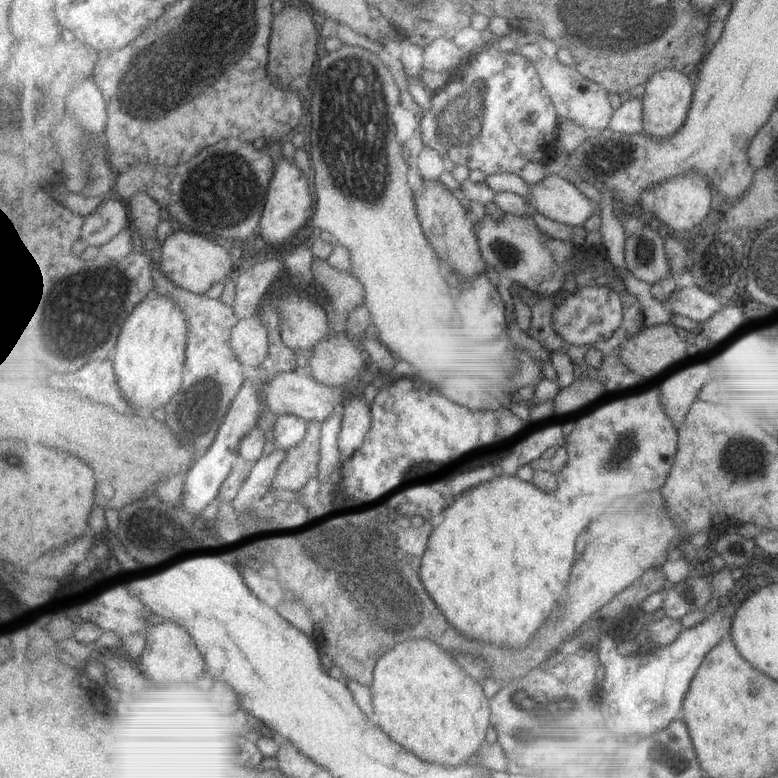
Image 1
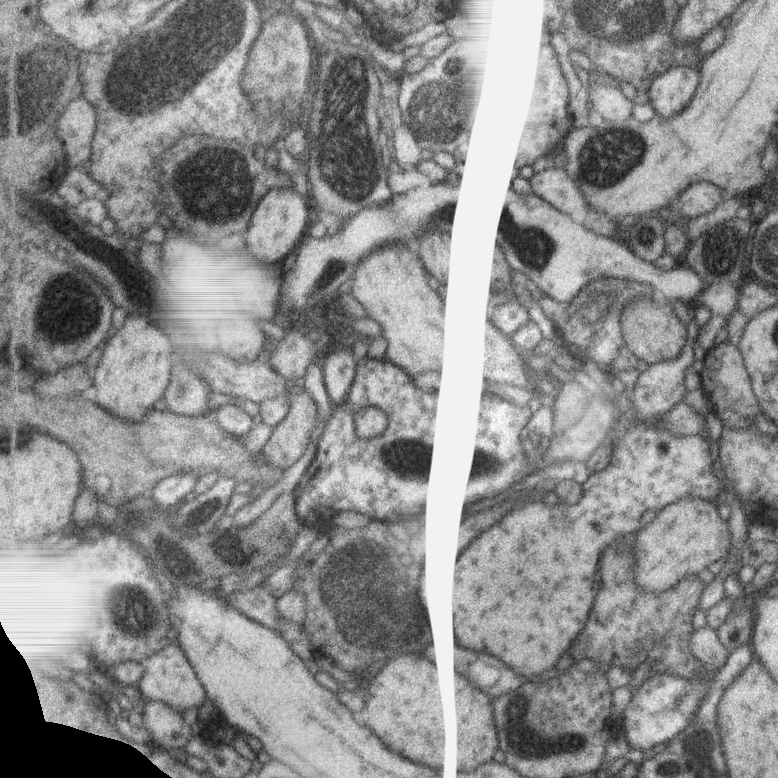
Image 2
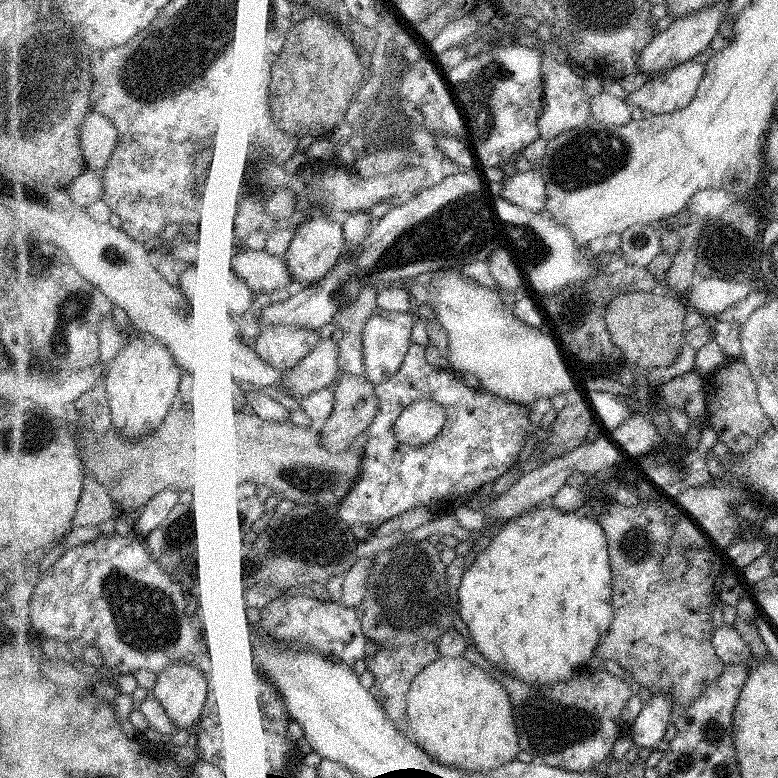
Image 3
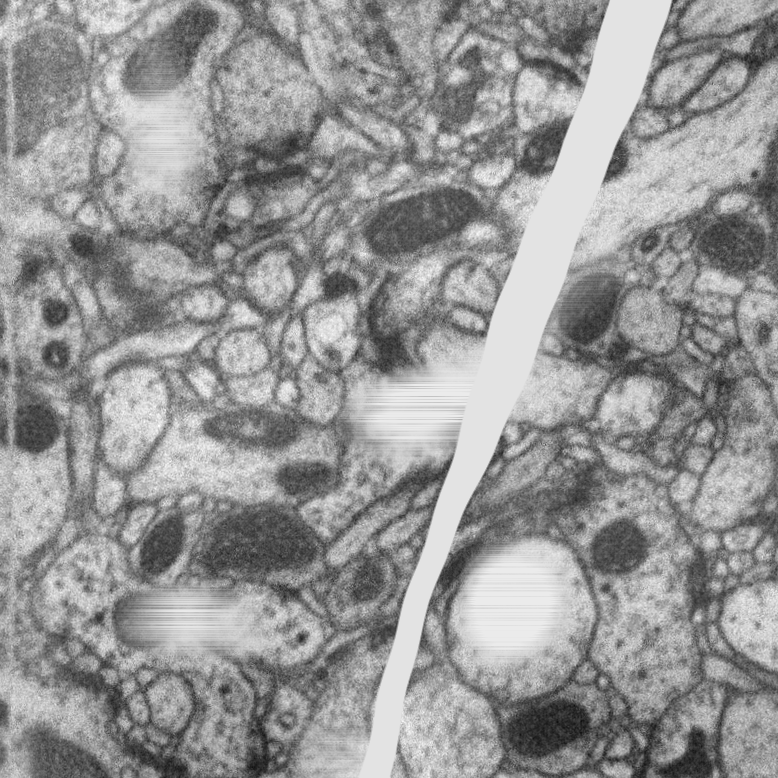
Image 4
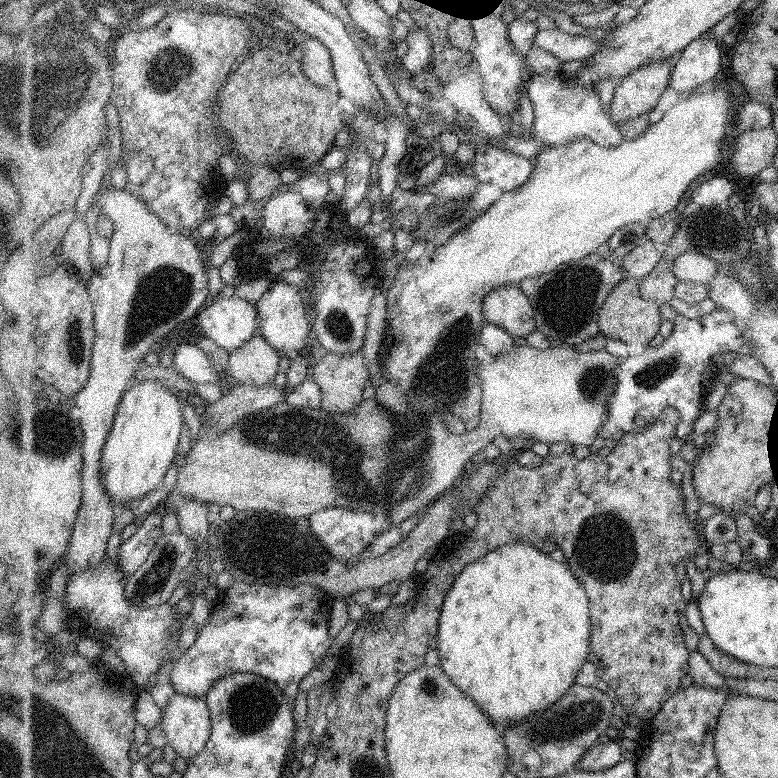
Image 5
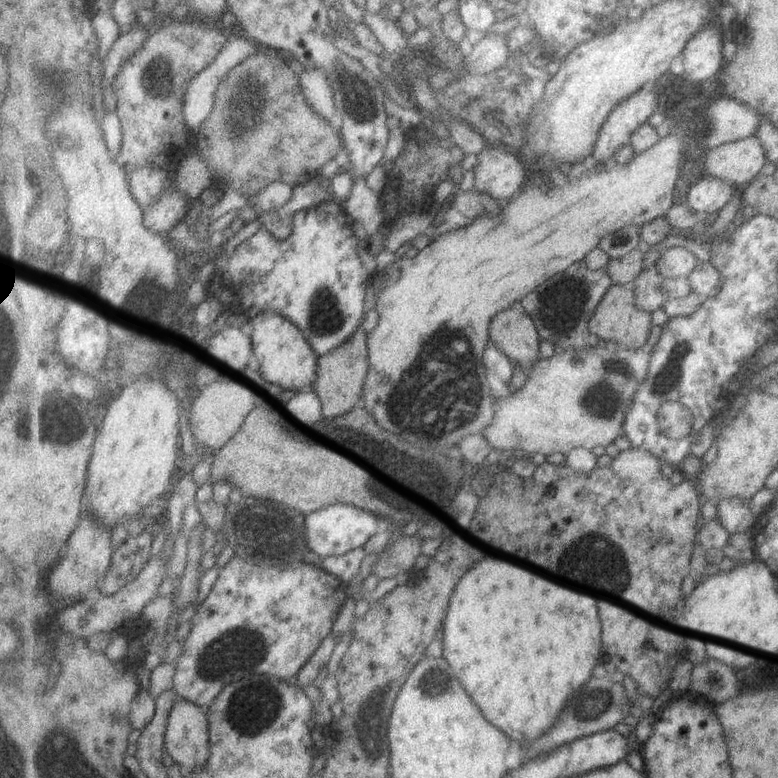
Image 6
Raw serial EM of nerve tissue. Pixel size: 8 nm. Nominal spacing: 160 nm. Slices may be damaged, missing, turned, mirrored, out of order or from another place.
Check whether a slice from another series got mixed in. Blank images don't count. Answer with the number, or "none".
none

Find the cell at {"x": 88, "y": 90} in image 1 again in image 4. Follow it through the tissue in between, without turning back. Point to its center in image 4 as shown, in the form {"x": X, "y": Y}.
{"x": 112, "y": 148}

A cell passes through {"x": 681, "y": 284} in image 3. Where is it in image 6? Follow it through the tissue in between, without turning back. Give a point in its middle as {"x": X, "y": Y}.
{"x": 649, "y": 284}

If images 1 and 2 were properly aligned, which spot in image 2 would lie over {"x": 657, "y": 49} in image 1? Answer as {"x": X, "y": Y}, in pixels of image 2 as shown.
{"x": 664, "y": 47}

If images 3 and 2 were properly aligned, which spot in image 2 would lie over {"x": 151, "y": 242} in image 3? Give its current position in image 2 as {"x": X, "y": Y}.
{"x": 145, "y": 244}

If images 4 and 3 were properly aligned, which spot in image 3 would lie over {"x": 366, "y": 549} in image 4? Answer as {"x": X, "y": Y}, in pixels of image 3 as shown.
{"x": 406, "y": 549}

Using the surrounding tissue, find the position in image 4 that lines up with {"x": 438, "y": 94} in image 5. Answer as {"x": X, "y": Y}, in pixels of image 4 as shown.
{"x": 422, "y": 89}

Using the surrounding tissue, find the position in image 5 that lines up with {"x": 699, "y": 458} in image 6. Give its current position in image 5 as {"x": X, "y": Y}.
{"x": 703, "y": 449}

